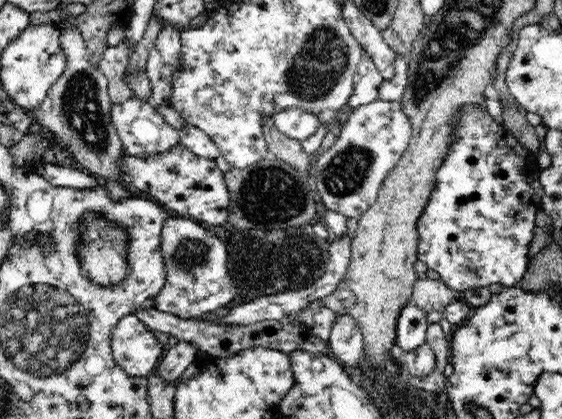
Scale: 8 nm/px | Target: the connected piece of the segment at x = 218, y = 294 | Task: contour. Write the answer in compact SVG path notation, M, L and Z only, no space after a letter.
M170 216L164 220L164 228L161 229L160 254L165 258L166 281L160 292L154 297L153 307L162 312L179 316L182 319L198 319L206 312L214 312L221 306L230 304L236 296L236 287L226 270L228 254L224 242L204 229L202 224L186 217Z

